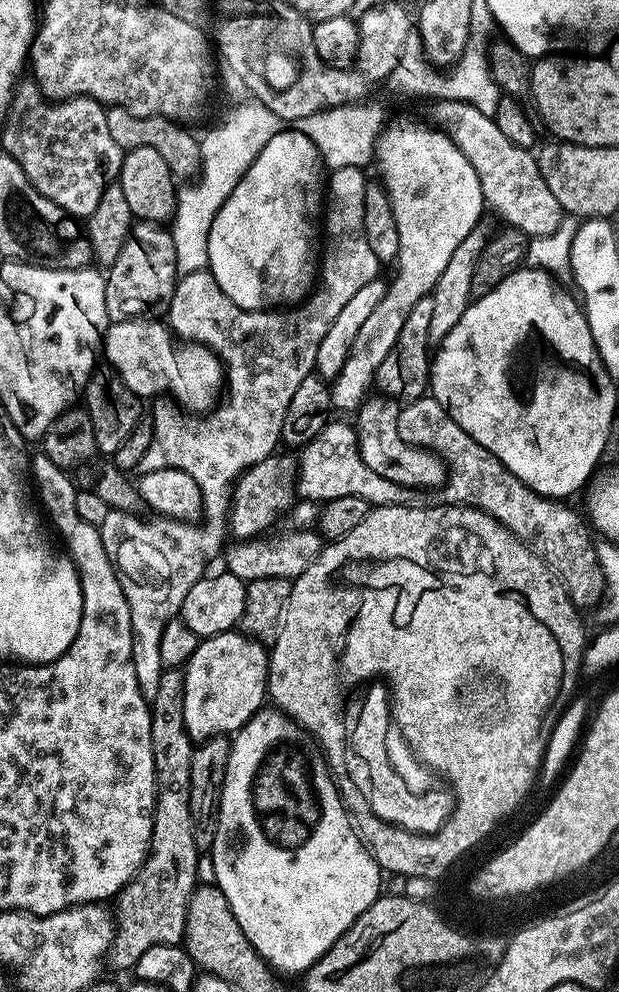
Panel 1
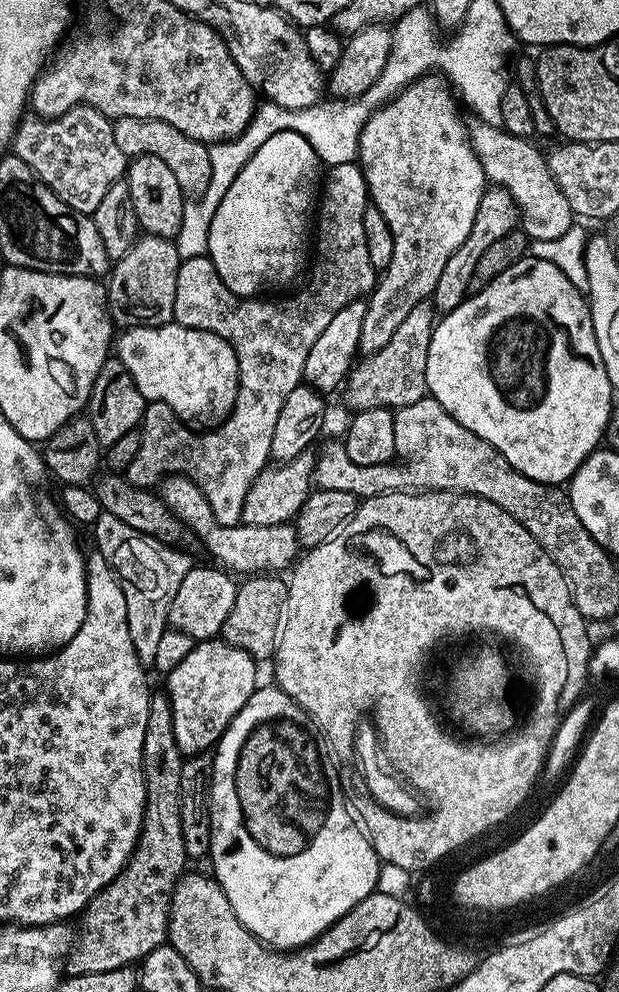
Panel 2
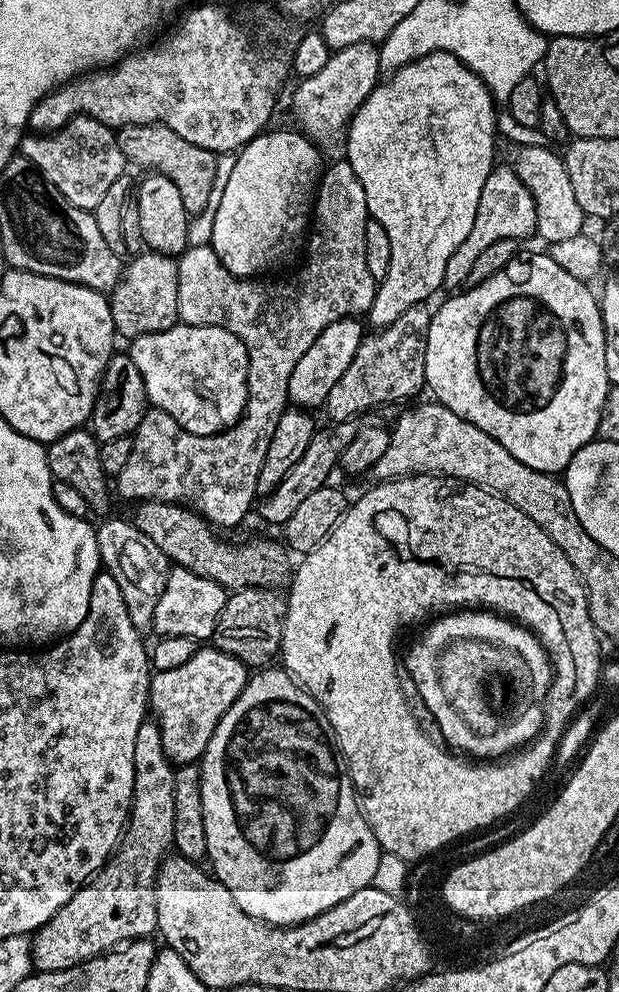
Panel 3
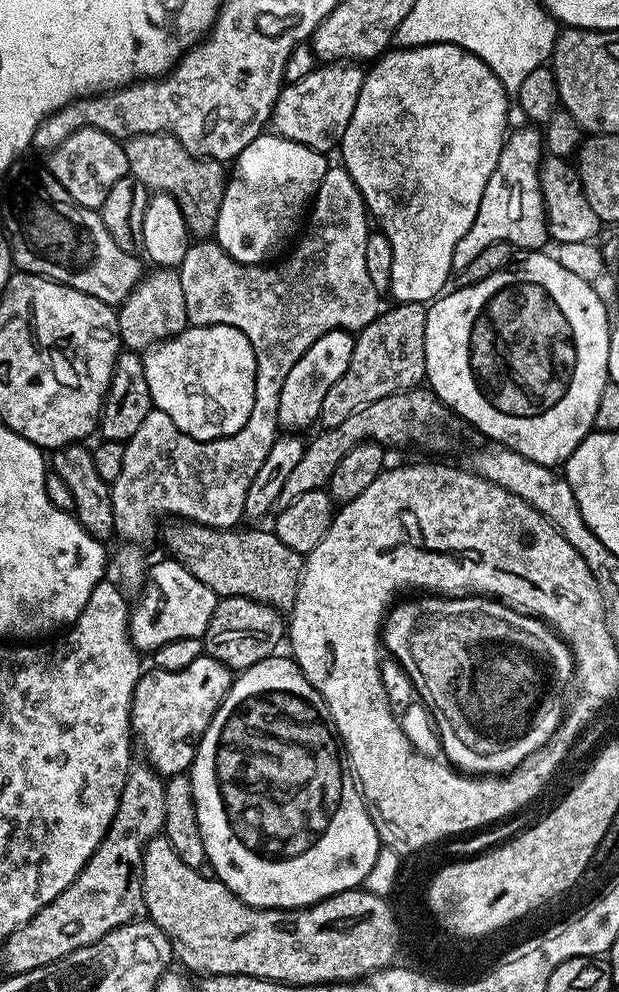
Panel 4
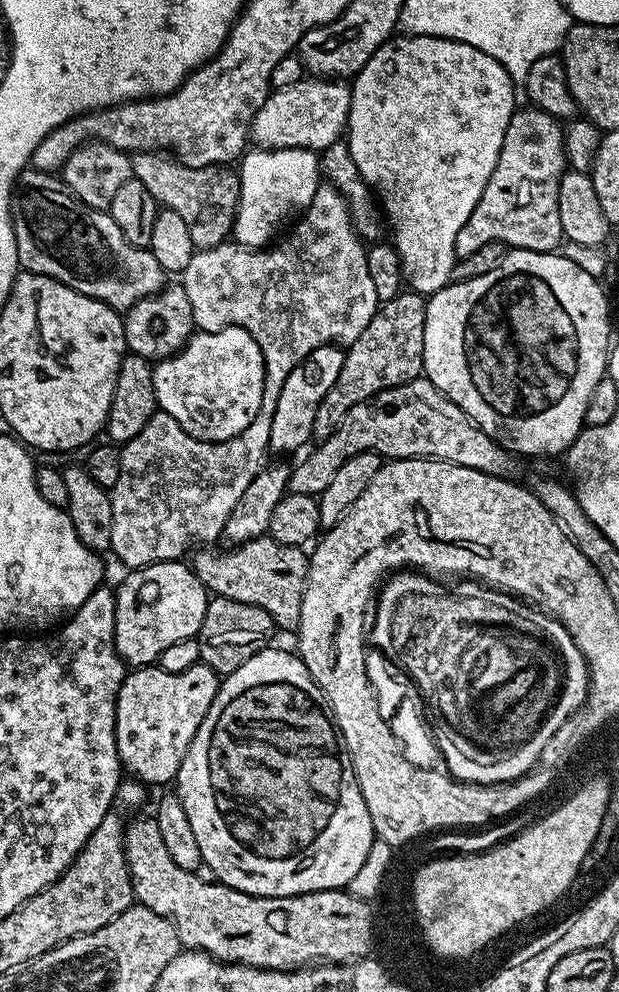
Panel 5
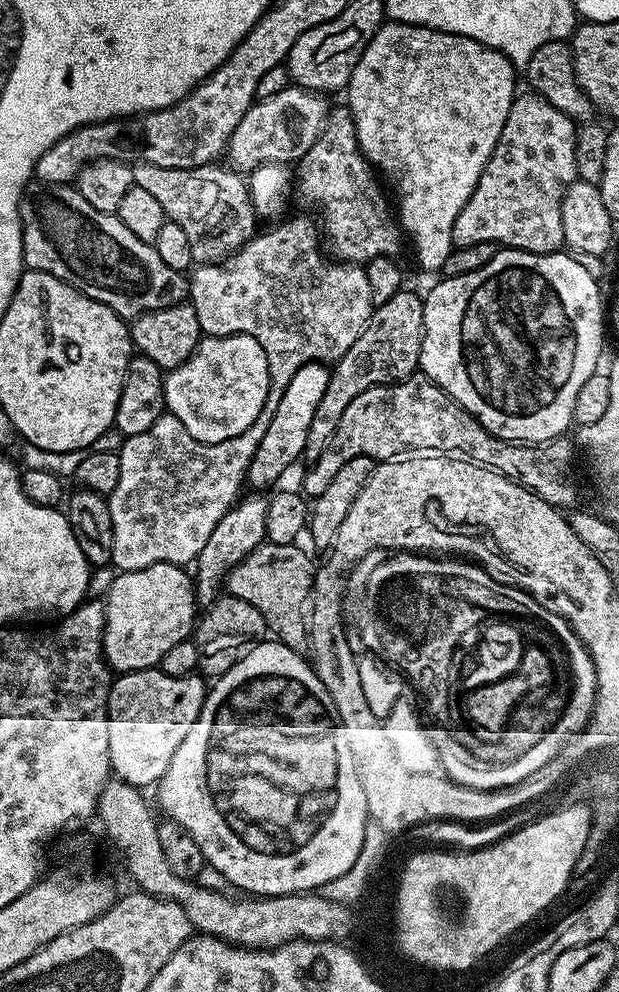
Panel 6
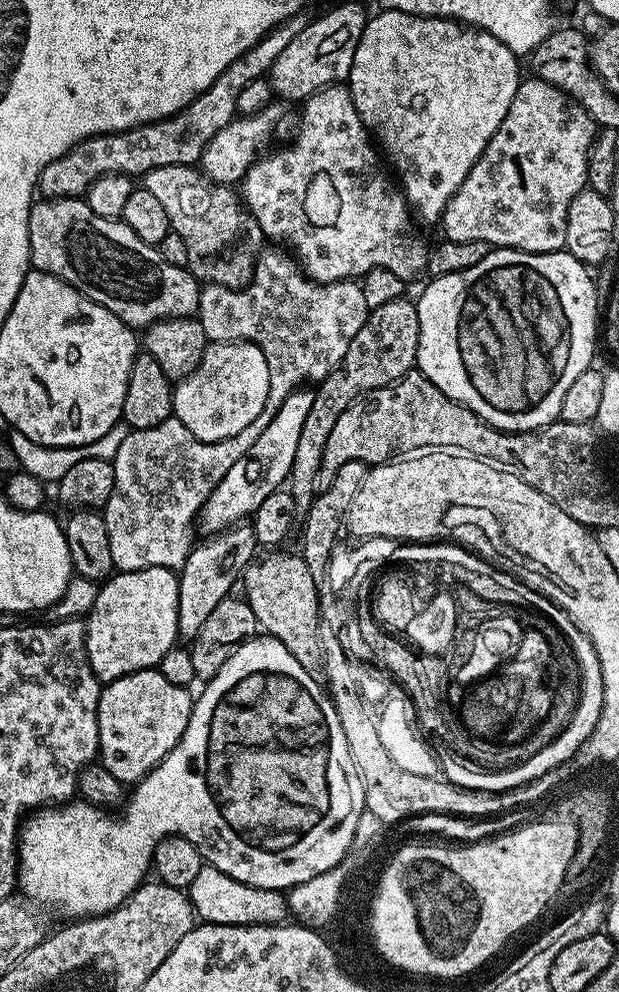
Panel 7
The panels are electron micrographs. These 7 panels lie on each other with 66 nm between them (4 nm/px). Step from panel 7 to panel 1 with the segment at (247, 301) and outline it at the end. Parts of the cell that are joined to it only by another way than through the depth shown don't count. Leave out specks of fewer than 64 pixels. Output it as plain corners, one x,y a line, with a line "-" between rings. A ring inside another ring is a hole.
342,166
341,168
331,169
330,175
327,177
326,207
322,212
322,259
318,264
318,279
310,295
303,302
295,306
285,307
283,310
251,312
245,308
239,308
234,302
230,302
230,298
226,298
226,294
222,294
222,286
218,286
218,282
213,278
211,272
207,270
203,272
185,272
177,279
172,300
168,303
166,323
181,341
204,344
209,350
216,353
221,360
226,362
226,395
211,412
204,415
193,414
181,408
180,405
167,394
161,394
155,397
155,399
151,401
152,413
150,413
150,419
152,421
152,441
150,442
150,450
146,450
146,454
142,454
142,462
140,463
139,471
153,473
154,470
180,469
186,471
186,474
193,476
203,492
204,513
216,522
218,532
221,535
225,535
228,530
227,516
231,508
231,492
237,477
242,475
250,466
254,466
258,462
269,459
269,457
275,453
272,451
275,450
276,444
279,445
281,443
282,418
286,418
286,409
290,406
290,398
294,398
294,394
298,390
298,385
302,383
302,378
313,375
316,367
316,359
318,358
318,346
322,346
322,338
326,338
326,330
330,330
330,325
334,322
334,318
338,318
340,311
346,307
346,302
350,302
350,298
354,298
354,294
358,294
358,290
362,290
362,286
366,286
366,282
375,280
381,275
382,266
378,262
378,258
374,258
374,254
370,250
370,242
366,242
366,222
363,221
363,218
366,215
365,193
368,180
364,175
366,175
365,169
355,168
354,166

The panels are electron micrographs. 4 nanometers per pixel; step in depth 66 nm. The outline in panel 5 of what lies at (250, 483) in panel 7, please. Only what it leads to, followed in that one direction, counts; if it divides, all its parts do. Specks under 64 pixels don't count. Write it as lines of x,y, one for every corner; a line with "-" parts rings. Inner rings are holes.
327,344
314,350
294,370
290,370
290,378
282,382
282,394
278,394
278,406
274,406
274,422
270,426
269,449
275,452
296,452
307,440
313,439
314,414
318,414
318,405
330,386
334,386
338,378
338,370
342,370
345,349
335,344

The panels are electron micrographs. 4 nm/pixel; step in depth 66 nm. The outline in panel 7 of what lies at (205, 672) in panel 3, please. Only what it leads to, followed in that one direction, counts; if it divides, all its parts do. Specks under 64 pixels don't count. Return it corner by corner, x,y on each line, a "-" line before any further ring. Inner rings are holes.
144,668
141,672
131,672
129,676
123,676
117,680
109,680
100,689
98,698
98,753
99,763
103,764
114,778
118,778
125,786
135,785
151,768
157,768
174,750
176,743
182,738
186,730
186,722
190,722
194,696
188,688
178,686
162,678
162,674
156,668

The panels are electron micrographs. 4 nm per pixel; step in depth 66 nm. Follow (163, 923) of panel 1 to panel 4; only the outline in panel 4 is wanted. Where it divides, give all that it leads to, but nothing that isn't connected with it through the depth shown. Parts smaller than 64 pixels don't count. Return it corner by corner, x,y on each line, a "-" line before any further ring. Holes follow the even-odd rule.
147,762
133,763
128,770
126,786
122,786
122,798
118,802
118,810
114,814
114,822
110,822
110,830
94,850
90,862
80,871
78,878
54,898
54,902
44,904
38,914
30,918
21,928
13,930
7,940
3,941
4,960
9,969
16,972
38,970
38,966
47,966
50,962
61,960
66,954
78,950
82,946
90,946
90,942
98,942
106,934
123,924
130,924
144,912
144,895
142,894
142,870
144,869
144,848
153,838
164,831
166,818
166,794
164,793
165,777
161,776

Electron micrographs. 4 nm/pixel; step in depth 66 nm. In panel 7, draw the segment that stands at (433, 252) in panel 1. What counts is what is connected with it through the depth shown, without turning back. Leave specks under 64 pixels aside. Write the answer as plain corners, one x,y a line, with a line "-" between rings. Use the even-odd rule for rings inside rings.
385,8
377,11
377,13
377,16
374,14
368,16
368,24
362,30
358,50
354,50
354,62
350,66
346,87
349,94
352,95
354,110
358,110
364,127
368,129
374,137
375,143
382,149
387,163
389,165
392,163
396,167
397,173
395,172
395,175
402,185
404,198
408,201
409,209
419,219
421,216
426,223
432,224
435,220
437,223
443,217
444,210
448,207
450,198
458,190
458,186
462,186
466,174
470,174
474,162
478,162
482,150
486,150
490,138
494,138
494,130
498,130
498,126
502,126
502,118
506,118
506,110
510,110
510,102
514,102
514,94
522,79
520,64
516,61
519,59
517,53
511,52
505,44
498,42
498,38
494,38
489,32
482,32
479,28
465,26
451,18
415,16
409,12
399,12
393,8

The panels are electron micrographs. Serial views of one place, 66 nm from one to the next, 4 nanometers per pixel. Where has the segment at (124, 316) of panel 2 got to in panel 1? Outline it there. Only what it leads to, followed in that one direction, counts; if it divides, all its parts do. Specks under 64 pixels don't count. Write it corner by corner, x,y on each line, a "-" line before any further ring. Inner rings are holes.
148,220
133,223
122,251
118,253
118,258
107,269
104,277
106,314
109,321
143,320
167,313
177,279
171,231
164,224
152,224

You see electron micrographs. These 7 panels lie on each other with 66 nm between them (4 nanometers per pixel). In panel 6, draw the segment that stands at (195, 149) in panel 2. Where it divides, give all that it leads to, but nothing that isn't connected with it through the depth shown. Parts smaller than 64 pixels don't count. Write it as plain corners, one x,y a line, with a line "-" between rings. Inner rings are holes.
137,163
133,167
134,184
142,186
162,205
165,219
182,227
189,240
190,254
197,265
221,263
240,251
257,235
258,217
252,209
248,180
229,167
216,168
215,163
200,168
167,168

